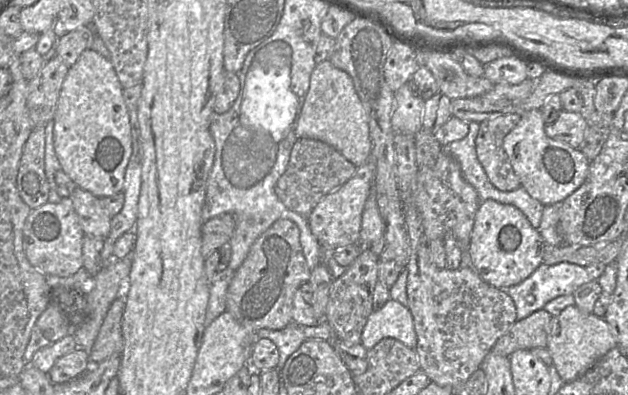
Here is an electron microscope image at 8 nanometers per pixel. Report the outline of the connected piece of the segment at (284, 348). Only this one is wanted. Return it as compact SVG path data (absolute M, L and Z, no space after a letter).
M292 321L283 329L261 329L255 333L256 338L271 340L279 351L276 370L280 373L288 357L306 340L302 326Z

